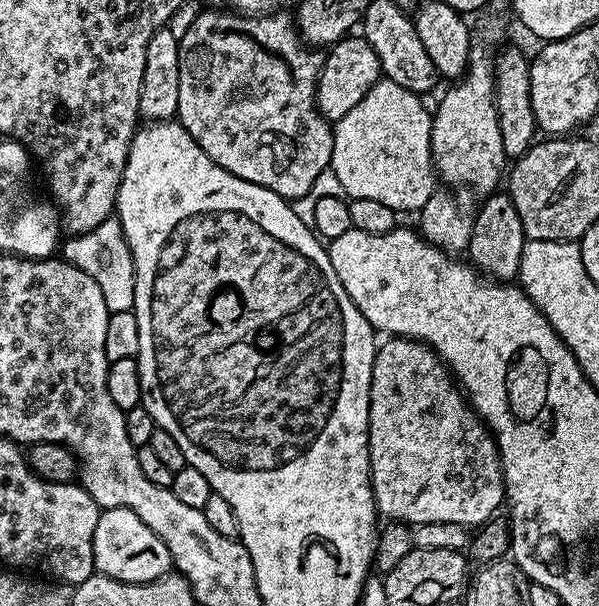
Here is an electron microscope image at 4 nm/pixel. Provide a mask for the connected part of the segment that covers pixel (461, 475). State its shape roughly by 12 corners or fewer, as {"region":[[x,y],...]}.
{"region":[[379,343],[376,508],[479,528],[500,450],[432,347]]}

